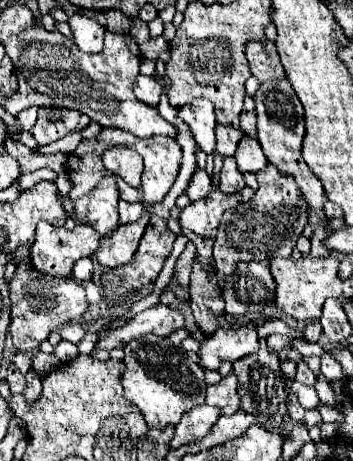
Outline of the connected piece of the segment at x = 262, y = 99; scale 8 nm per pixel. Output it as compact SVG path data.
M277 79L277 81L263 81L259 83L257 93L253 95L255 99L255 113L257 113L257 141L261 143L261 149L271 165L275 165L281 173L291 173L297 179L297 185L301 187L301 193L311 205L311 219L309 223L315 227L315 233L311 237L311 251L309 257L325 257L327 251L323 247L325 235L329 231L323 227L325 213L323 213L323 185L319 177L307 167L307 163L301 157L301 143L303 143L303 133L305 133L305 121L303 121L303 107L291 89L291 83L287 79Z

